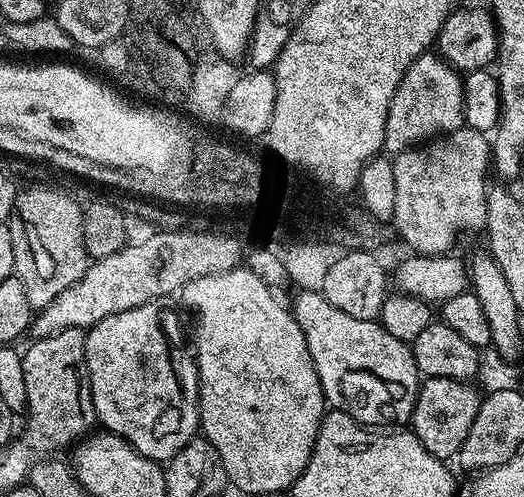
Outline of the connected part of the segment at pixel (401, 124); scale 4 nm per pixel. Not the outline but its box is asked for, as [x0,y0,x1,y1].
[384,52,465,154]

